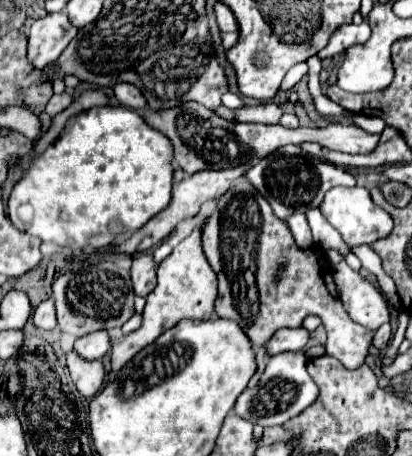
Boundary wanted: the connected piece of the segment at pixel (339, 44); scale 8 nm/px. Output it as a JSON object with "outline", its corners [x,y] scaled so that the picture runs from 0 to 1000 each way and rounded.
{"outline":[[[881,46],[876,55],[828,55],[823,64],[813,64],[813,72],[803,77],[799,94],[769,116],[779,129],[789,125],[808,125],[833,116],[842,103],[867,99],[867,94],[886,94],[900,81],[900,64],[896,55]]]}

